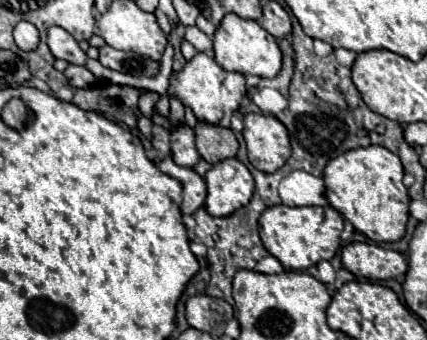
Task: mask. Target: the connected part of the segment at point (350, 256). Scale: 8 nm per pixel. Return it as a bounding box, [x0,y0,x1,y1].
[341,243,407,279]

